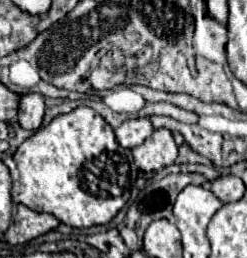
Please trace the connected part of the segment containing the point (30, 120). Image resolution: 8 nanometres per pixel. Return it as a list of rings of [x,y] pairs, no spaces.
[[[27,93],[21,97],[21,101],[19,101],[19,125],[23,129],[37,131],[41,127],[43,113],[45,113],[45,103],[43,103],[41,95]]]

